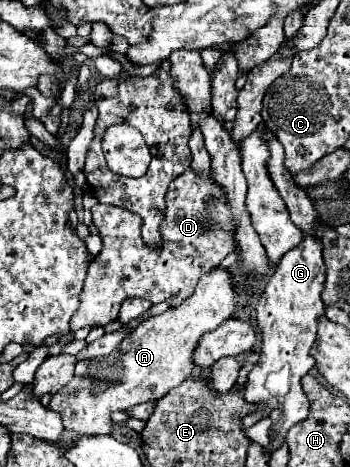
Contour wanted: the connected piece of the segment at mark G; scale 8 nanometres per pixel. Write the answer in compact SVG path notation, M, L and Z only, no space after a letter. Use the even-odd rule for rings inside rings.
M305 235L301 245L293 247L291 251L287 251L281 257L275 273L271 275L271 279L269 279L269 283L267 283L267 287L265 287L259 303L257 303L257 325L261 329L261 357L259 357L259 363L249 371L247 387L245 387L245 399L251 403L257 403L259 409L271 407L271 409L283 411L279 423L271 427L275 431L275 439L269 443L267 451L275 451L285 441L285 433L289 431L289 427L295 425L297 421L303 421L309 413L309 403L307 403L307 397L301 389L301 377L305 373L309 373L309 369L315 365L315 359L311 357L309 351L311 351L311 345L313 345L315 335L317 335L319 317L325 313L325 303L321 301L323 289L325 289L323 243L315 235Z

